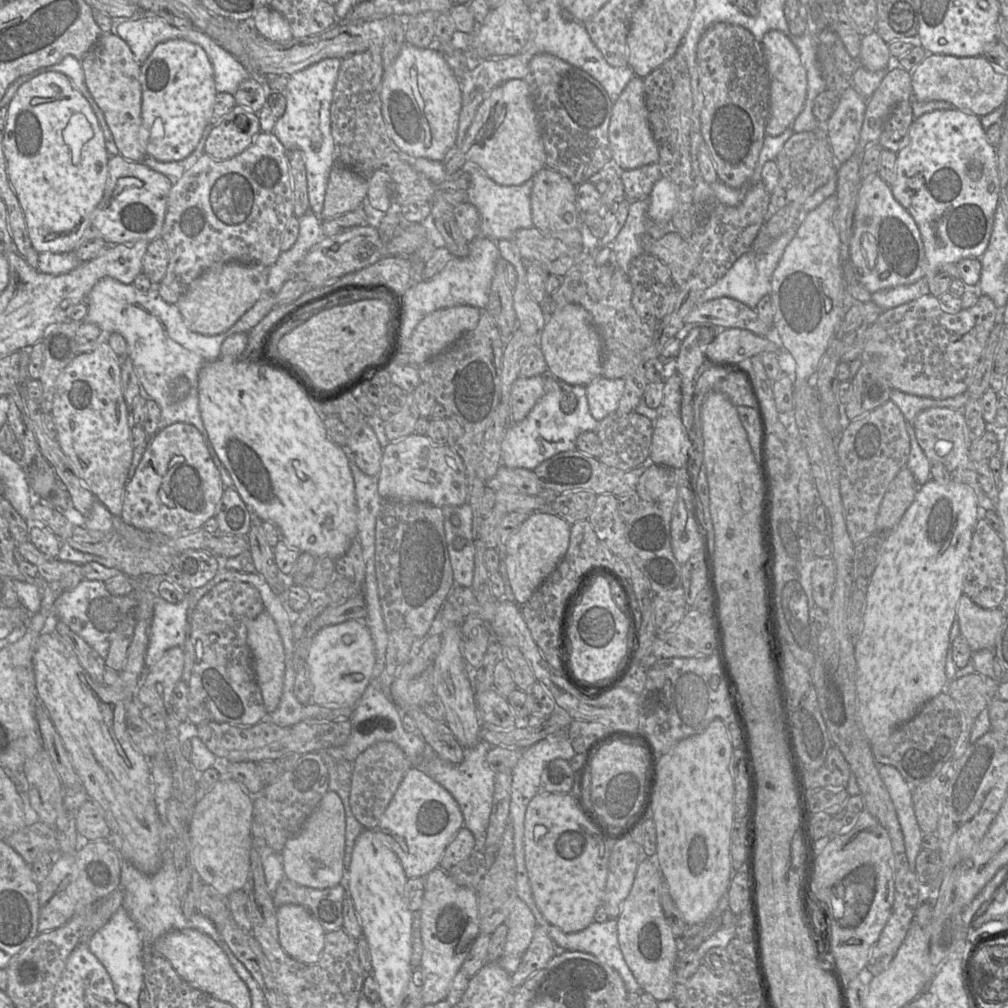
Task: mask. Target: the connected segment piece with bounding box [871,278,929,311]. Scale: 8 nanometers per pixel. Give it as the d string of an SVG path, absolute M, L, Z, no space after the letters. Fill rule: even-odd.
M922 278L912 284L900 285L874 292L872 293L871 301L883 311L909 303L925 294L929 294L928 281L929 279Z

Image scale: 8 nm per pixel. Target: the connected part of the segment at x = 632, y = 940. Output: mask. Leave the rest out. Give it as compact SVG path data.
M656 855L644 858L637 867L630 893L617 917L618 942L624 960L641 991L650 994L656 1001L673 998L675 986L675 936L665 920L659 900L658 889L662 880Z

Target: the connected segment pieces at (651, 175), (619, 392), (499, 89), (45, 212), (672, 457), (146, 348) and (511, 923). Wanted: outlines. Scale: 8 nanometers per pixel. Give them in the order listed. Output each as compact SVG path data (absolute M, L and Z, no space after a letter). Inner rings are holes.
M658 163L621 171L625 197L630 201L648 198L654 184L662 177Z
M600 376L586 386L586 395L590 413L600 422L616 412L624 393L625 379L607 379Z
M511 79L497 86L479 106L461 147L454 146L443 161L447 176L466 162L478 164L496 183L521 185L546 167L546 154L531 92L524 79Z
M55 71L37 74L23 83L8 104L8 115L2 132L3 153L6 160L7 174L10 184L18 198L25 216L29 238L38 253L73 253L85 232L92 227L93 214L101 201L108 175L109 153L105 146L103 132L92 108L86 98L73 86L67 76Z
M658 415L654 421L649 462L674 470L685 466L688 449L688 433L678 415Z
M105 277L96 283L86 298L89 311L82 322L97 325L103 332L120 333L126 340L128 355L132 360L141 389L160 407L161 418L158 431L175 423L191 424L202 434L210 456L220 472L225 488L233 487L232 479L215 453L205 430L198 395L198 378L201 369L221 357L221 347L226 340L225 333L214 336L191 331L185 324L176 304L163 300L158 291L159 285L151 283L148 292L140 292L132 284L123 284ZM179 377L187 378L190 390L183 400L172 396L174 382Z
M520 898L515 900L504 923L508 932L504 950L498 962L512 975L518 969L522 957L531 943L537 924L531 910Z

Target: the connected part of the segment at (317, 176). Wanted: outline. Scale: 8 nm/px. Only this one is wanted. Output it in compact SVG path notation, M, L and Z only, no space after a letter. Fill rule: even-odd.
M326 58L288 77L283 95L286 99L284 114L275 122L272 133L286 151L299 150L302 153L307 178L309 209L316 215L323 210L330 172L334 166L334 141L331 130L331 103L342 59Z

